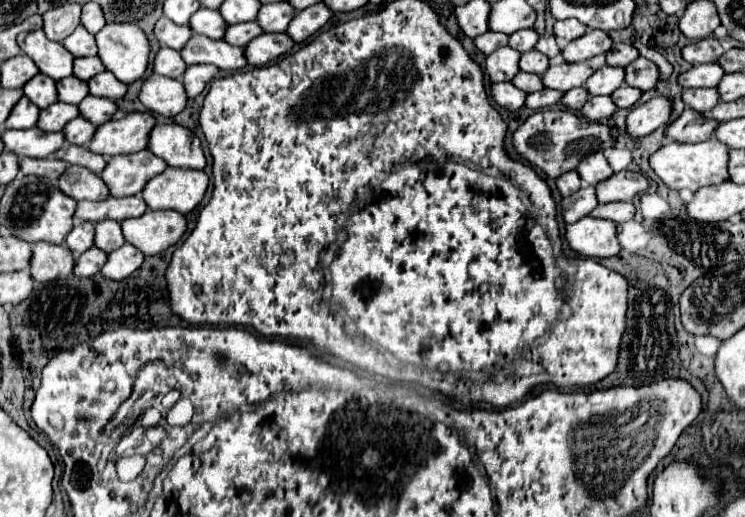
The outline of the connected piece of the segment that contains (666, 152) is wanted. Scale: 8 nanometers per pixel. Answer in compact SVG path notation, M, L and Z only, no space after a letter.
M717 138L705 140L705 142L697 142L697 144L667 142L649 158L649 164L655 170L655 174L673 190L689 188L689 190L697 192L703 186L721 184L721 182L729 180L729 170L727 170L729 148L723 142L719 142Z

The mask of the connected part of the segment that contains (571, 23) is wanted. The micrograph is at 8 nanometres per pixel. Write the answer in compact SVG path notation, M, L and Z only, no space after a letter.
M567 18L567 20L559 20L555 22L555 38L559 44L567 44L575 38L581 38L581 34L587 32L587 26L581 24L579 20L573 20L573 18Z

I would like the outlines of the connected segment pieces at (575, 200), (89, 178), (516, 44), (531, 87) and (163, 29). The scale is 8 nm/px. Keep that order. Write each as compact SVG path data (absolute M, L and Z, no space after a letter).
M585 186L579 192L563 198L561 202L561 210L563 210L563 220L567 224L573 224L577 220L581 220L583 216L587 216L595 206L597 206L597 194L593 186Z
M75 164L67 166L57 186L61 186L61 190L75 200L105 200L111 196L107 184L99 174Z
M525 28L525 30L517 30L515 34L509 36L509 46L519 50L519 52L527 52L533 50L535 44L539 40L539 34L535 28Z
M519 72L511 82L517 84L521 90L525 90L525 92L529 92L529 94L545 88L541 76L539 76L539 74L531 74L531 72Z
M163 16L155 24L155 36L159 38L161 46L181 50L189 42L189 38L193 36L193 30L191 30L189 24L175 24L175 22L171 22L169 18Z

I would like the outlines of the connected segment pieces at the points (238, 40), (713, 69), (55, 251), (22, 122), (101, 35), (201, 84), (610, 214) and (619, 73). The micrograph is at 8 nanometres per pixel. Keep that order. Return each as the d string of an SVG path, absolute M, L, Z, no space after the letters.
M253 20L253 22L241 22L237 26L229 26L225 32L225 40L233 46L241 46L245 48L253 38L257 38L259 34L263 34L261 26Z
M701 64L683 72L679 76L679 84L683 88L709 88L709 86L717 86L723 76L725 70L719 64Z
M49 242L33 244L31 274L35 282L51 282L57 278L69 278L75 268L73 252L67 246L55 246Z
M21 98L17 102L17 106L13 108L13 112L9 114L5 128L29 128L29 126L37 126L39 120L39 108L33 106L33 102L29 102L29 98Z
M107 24L95 34L95 38L101 62L121 82L131 84L145 74L151 46L145 32L137 24Z
M209 64L189 66L187 72L185 72L185 78L183 78L187 96L189 96L189 98L195 98L197 94L201 94L201 92L205 90L205 86L207 86L217 74L219 74L219 68L217 68L217 66L209 66Z
M611 202L611 204L599 204L589 216L613 220L617 224L623 224L635 216L633 202Z
M603 66L587 82L591 96L607 96L625 82L625 70L621 66Z

